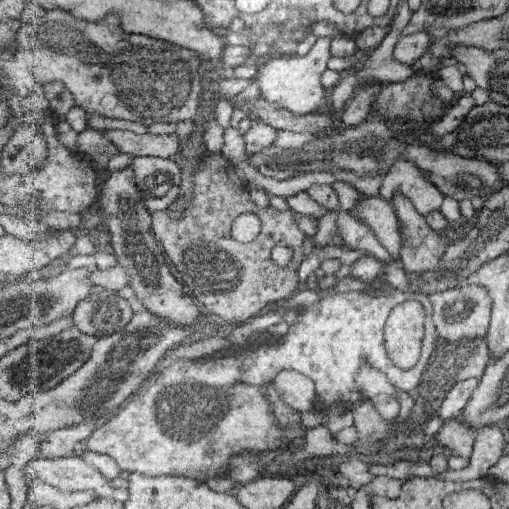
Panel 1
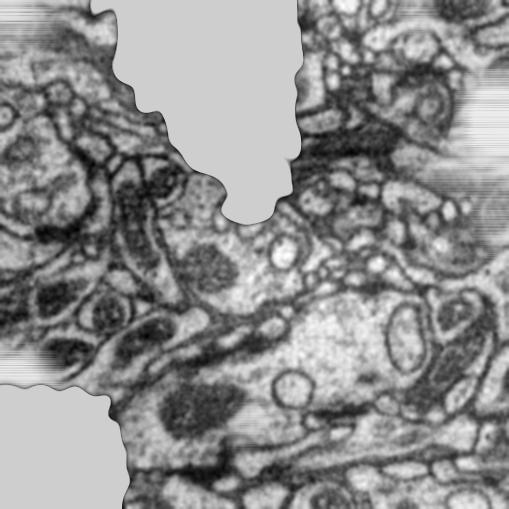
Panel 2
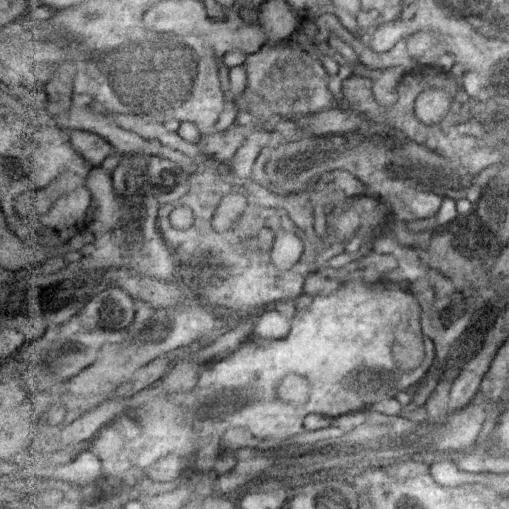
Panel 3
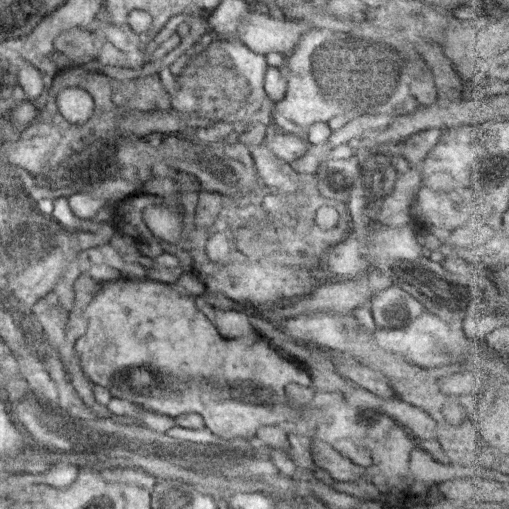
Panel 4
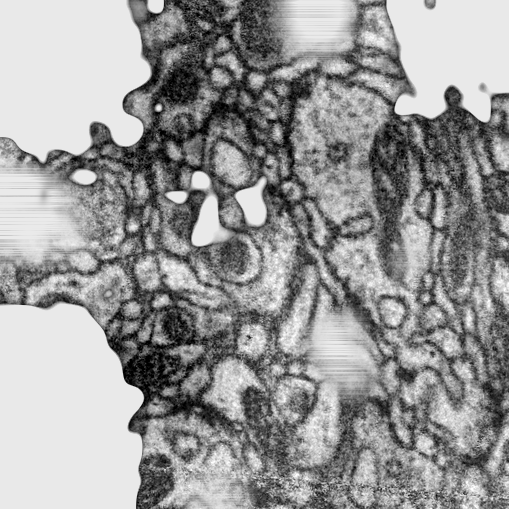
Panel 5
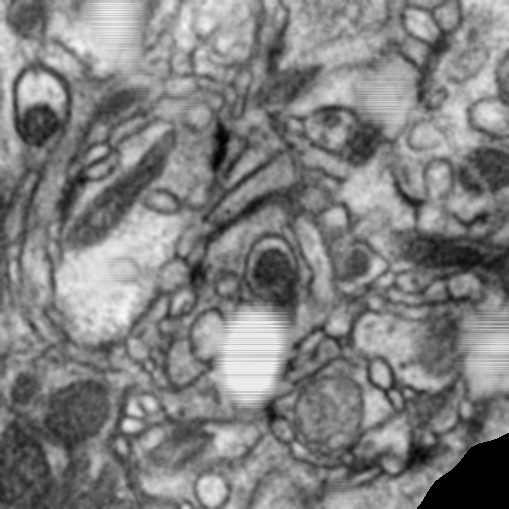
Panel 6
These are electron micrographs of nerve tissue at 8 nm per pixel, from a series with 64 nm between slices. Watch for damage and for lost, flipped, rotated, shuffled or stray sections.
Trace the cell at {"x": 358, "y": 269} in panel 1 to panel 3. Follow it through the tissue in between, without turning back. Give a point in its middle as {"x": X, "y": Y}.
{"x": 388, "y": 263}

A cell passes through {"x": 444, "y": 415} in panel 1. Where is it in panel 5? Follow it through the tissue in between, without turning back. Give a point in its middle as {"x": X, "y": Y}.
{"x": 381, "y": 25}

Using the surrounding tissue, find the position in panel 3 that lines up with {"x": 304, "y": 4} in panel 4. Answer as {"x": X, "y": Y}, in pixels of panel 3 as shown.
{"x": 204, "y": 4}

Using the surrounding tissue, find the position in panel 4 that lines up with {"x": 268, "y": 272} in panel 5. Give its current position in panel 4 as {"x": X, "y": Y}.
{"x": 270, "y": 270}

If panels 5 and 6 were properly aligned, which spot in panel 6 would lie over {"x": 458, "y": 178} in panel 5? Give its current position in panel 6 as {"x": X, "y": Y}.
{"x": 57, "y": 162}

